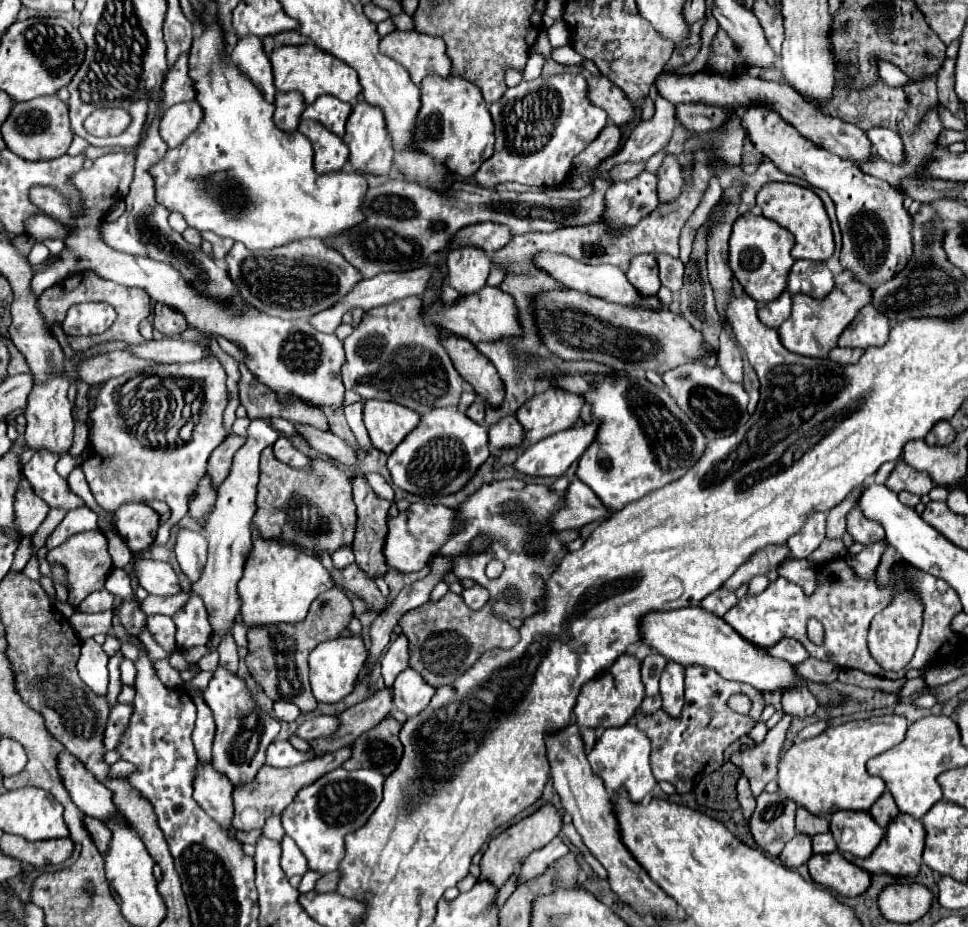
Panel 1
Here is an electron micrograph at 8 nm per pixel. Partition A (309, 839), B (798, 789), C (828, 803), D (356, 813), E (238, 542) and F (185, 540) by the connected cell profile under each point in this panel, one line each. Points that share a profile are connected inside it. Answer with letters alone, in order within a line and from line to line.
A D
B C
E
F

